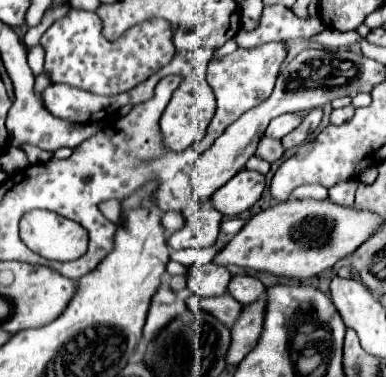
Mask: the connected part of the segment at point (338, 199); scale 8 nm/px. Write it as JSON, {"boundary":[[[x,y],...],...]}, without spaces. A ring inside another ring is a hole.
{"boundary":[[[357,179],[345,181],[345,183],[335,185],[335,187],[329,189],[329,199],[331,199],[333,203],[339,203],[339,205],[353,205],[355,189],[357,189]]]}

